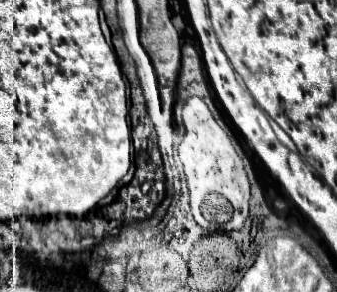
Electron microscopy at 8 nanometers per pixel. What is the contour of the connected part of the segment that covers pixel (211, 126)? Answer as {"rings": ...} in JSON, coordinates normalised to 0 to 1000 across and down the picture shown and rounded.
{"rings":[[[561,332],[549,366],[543,366],[543,428],[549,428],[549,490],[531,497],[531,545],[549,579],[549,613],[561,640],[561,702],[579,757],[620,791],[691,791],[715,784],[733,736],[739,736],[739,613],[721,572],[715,538],[703,531],[697,503],[685,486],[688,473],[700,479],[680,438],[680,401],[674,401],[674,435],[632,408],[620,366],[608,360],[602,339],[591,332]]]}

